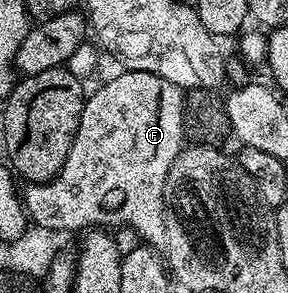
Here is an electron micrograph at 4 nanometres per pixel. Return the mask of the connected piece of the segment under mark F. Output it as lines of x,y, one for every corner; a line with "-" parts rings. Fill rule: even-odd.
119,70
119,75
114,75
103,87
98,87
94,92
85,96
80,113
80,125
76,129
76,137
72,141
72,149
68,153
68,161
60,169
60,173
54,179
46,183
31,183
21,192
22,205
26,209
26,218
36,226
46,229
54,229
73,233
81,232
86,228
117,229
130,227
138,235
143,244
155,249
165,248
166,245
166,206
164,205
164,185
168,177
168,169
172,169
172,161
182,151
184,146
184,132
182,130
182,104
184,102
183,88
177,87
172,81
164,81
164,77
156,77
156,73
144,73
143,71

